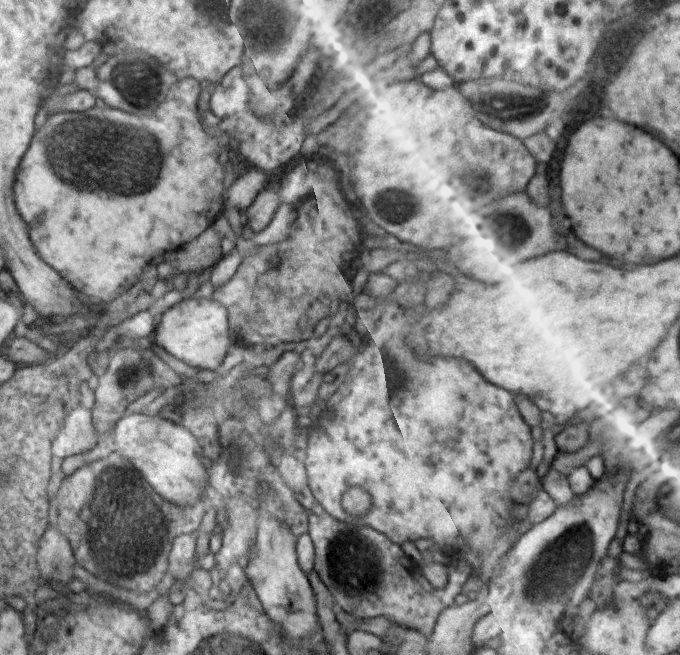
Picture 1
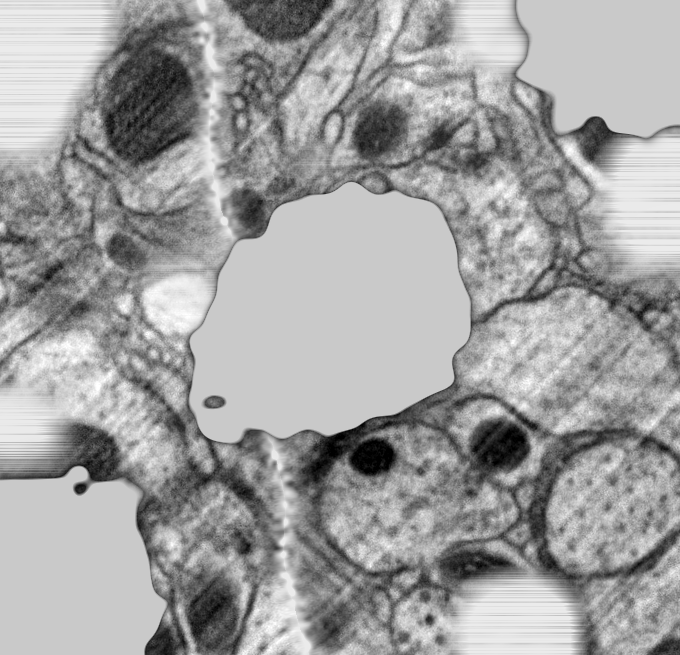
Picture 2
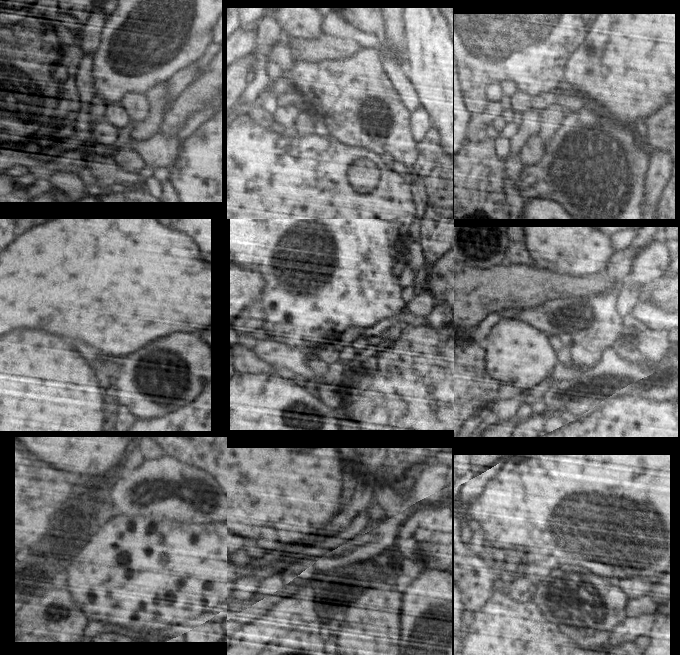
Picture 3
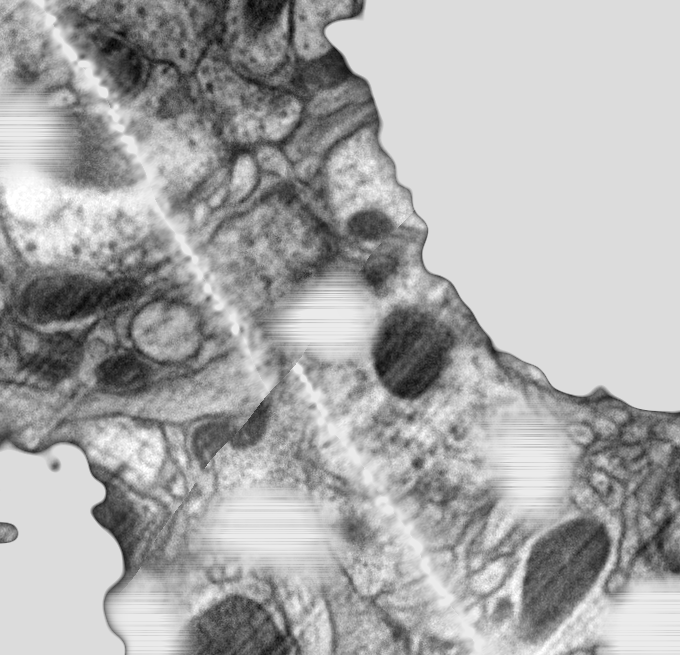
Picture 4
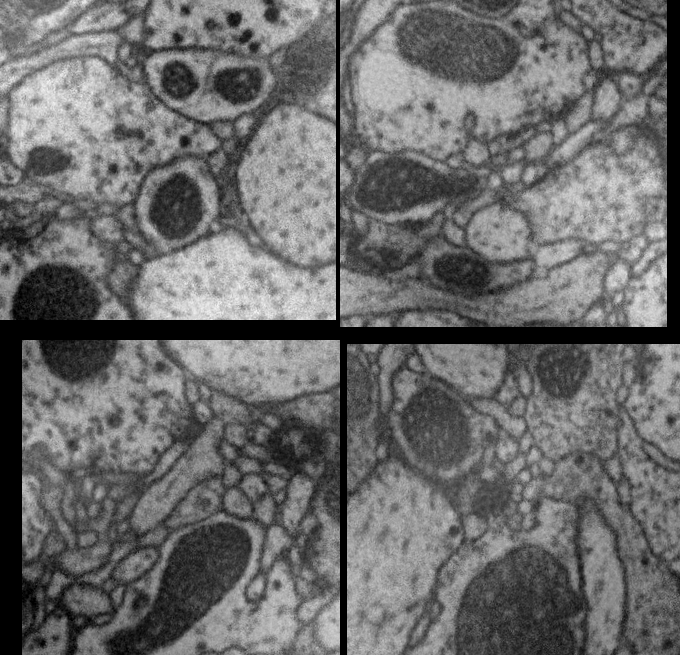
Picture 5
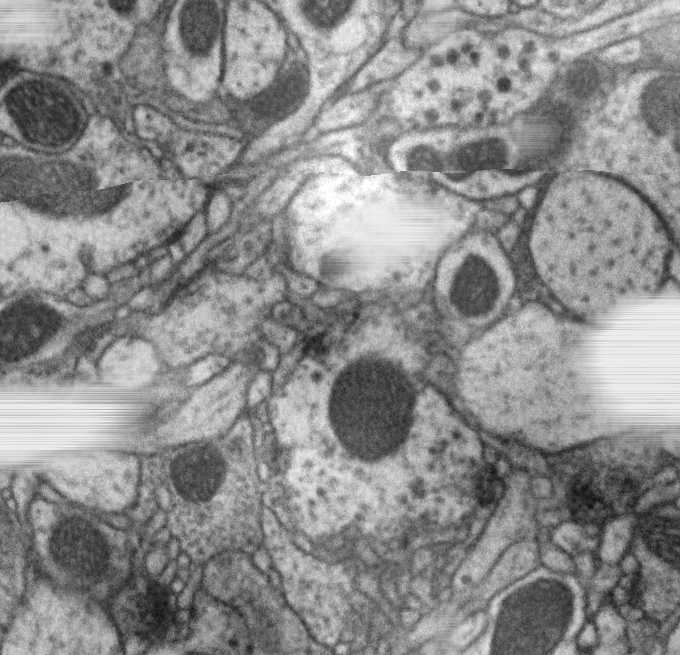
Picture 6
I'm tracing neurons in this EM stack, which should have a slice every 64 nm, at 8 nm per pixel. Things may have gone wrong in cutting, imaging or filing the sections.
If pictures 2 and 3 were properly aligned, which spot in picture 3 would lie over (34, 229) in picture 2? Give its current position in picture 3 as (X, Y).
(672, 319)

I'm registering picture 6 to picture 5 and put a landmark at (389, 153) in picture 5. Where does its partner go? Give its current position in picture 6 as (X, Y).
(12, 302)

